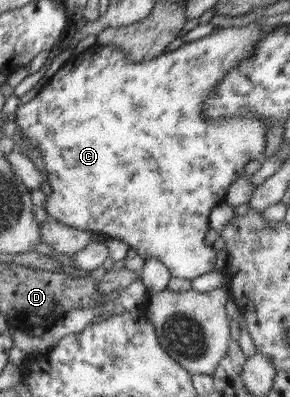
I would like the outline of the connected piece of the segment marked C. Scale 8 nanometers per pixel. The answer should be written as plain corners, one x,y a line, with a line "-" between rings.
253,21
243,27
221,27
215,29
209,35
190,41
181,45
174,51
161,53
152,59
145,59
141,62
131,62
125,53
115,45
99,45
97,42
89,46
81,53
74,53
71,58
49,79
47,84
29,102
19,104
16,109
16,128
21,132
22,138
34,144
45,164
44,173
51,190
47,193
44,209
49,219
76,228
77,230
95,231
108,235
113,239
121,239
130,248
134,248
139,256
144,259
156,258
168,269
172,276
191,280
213,270
217,251
211,245
205,243
204,238
210,229
208,215
214,206
225,200
227,189
238,178
244,175
245,166
251,160
264,160
266,124
259,118
253,116
237,116
237,118
225,118
219,122
207,122
201,118
201,111
204,110
204,102
216,89
216,86
223,80
223,77
232,69
243,62
248,54
252,53
254,46
262,38
266,30
259,23

